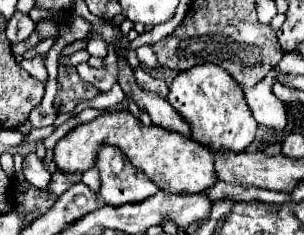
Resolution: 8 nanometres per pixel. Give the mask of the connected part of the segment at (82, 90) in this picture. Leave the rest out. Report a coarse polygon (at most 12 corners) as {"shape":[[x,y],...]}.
{"shape":[[75,66],[59,68],[57,112],[73,112],[99,94]]}

